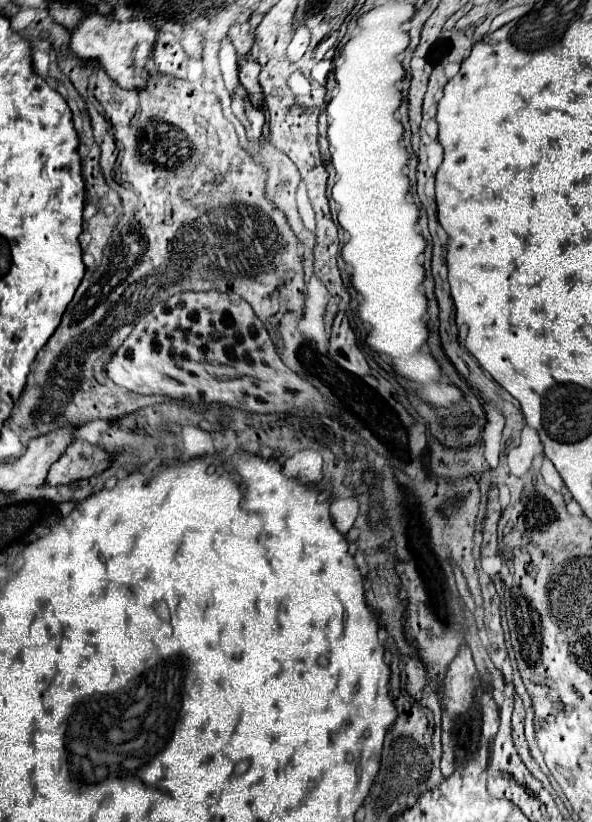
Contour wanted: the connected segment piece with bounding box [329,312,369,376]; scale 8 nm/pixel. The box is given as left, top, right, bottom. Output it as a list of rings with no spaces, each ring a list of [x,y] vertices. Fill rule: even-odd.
[[[339,312],[333,320],[333,328],[329,336],[329,354],[339,366],[343,366],[345,370],[351,370],[353,374],[357,376],[369,374],[369,364],[361,354],[355,342],[355,334],[343,312]]]

